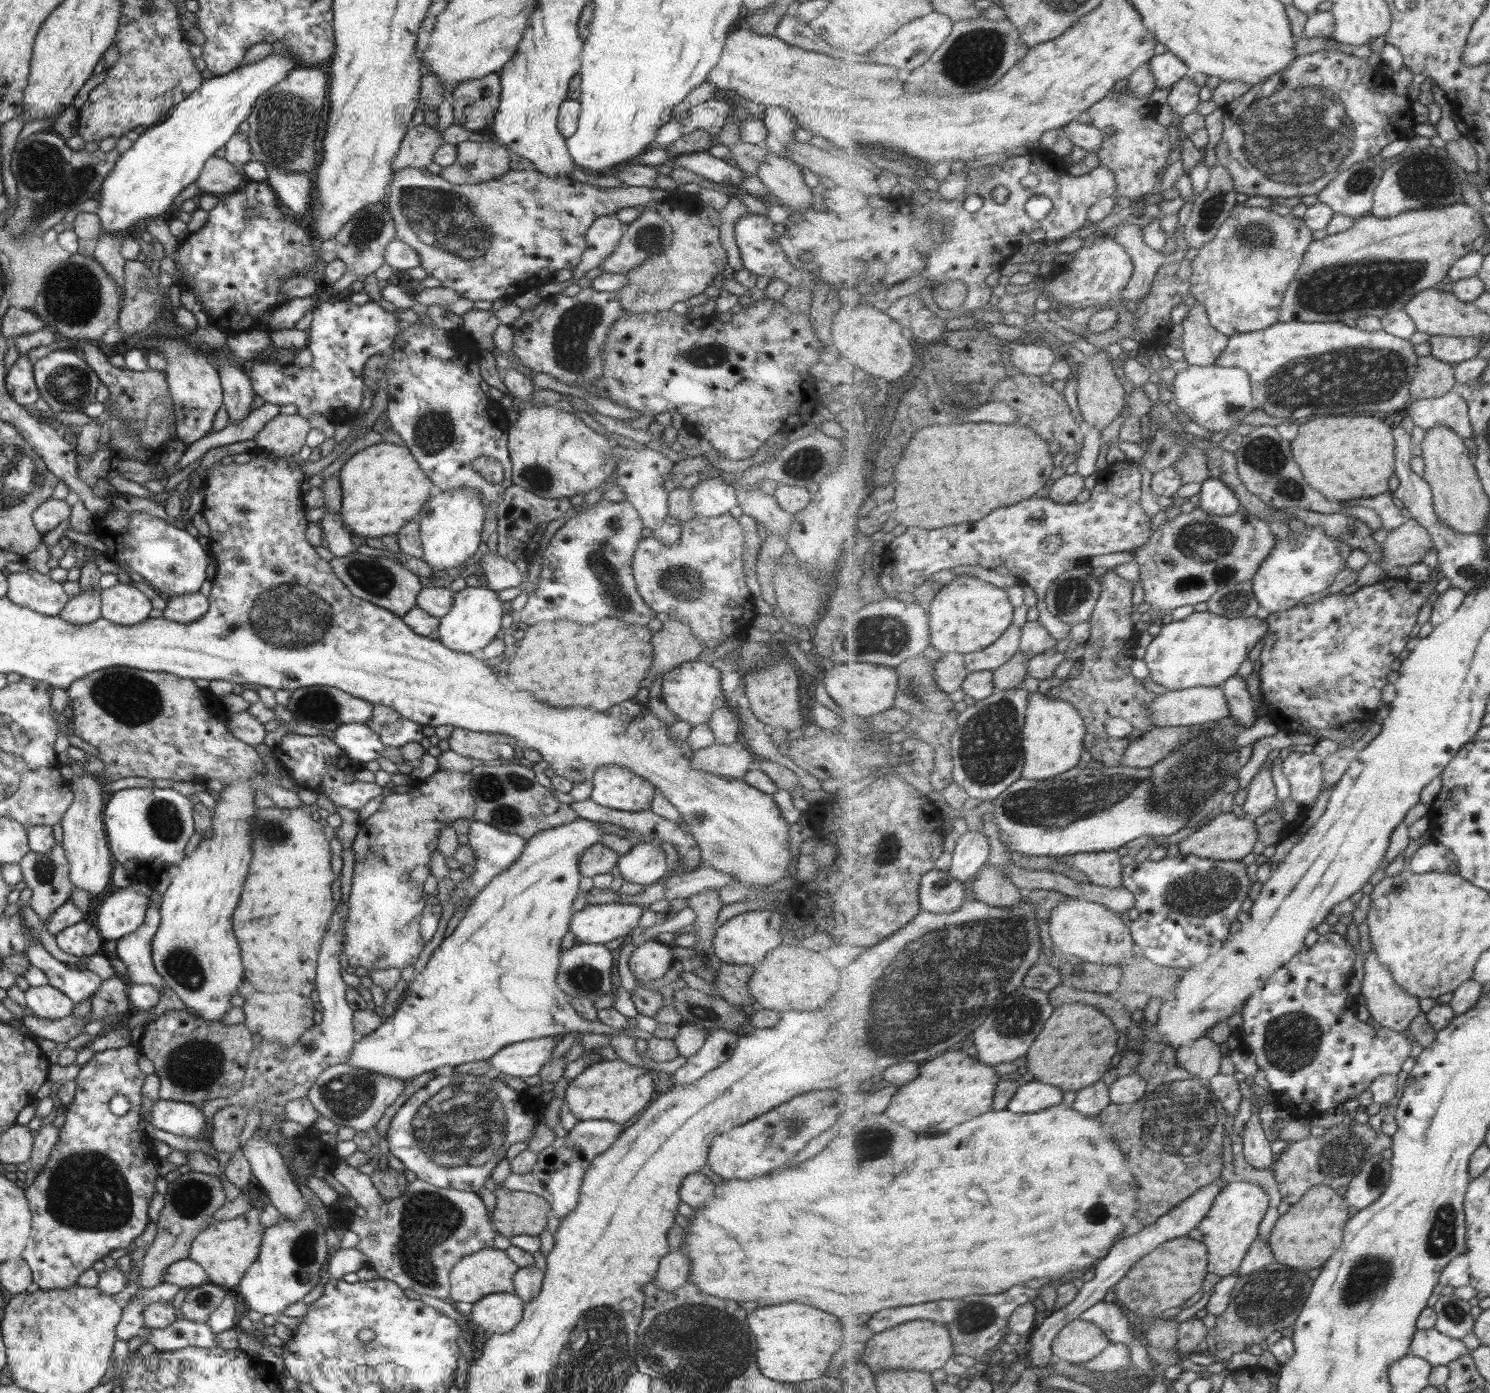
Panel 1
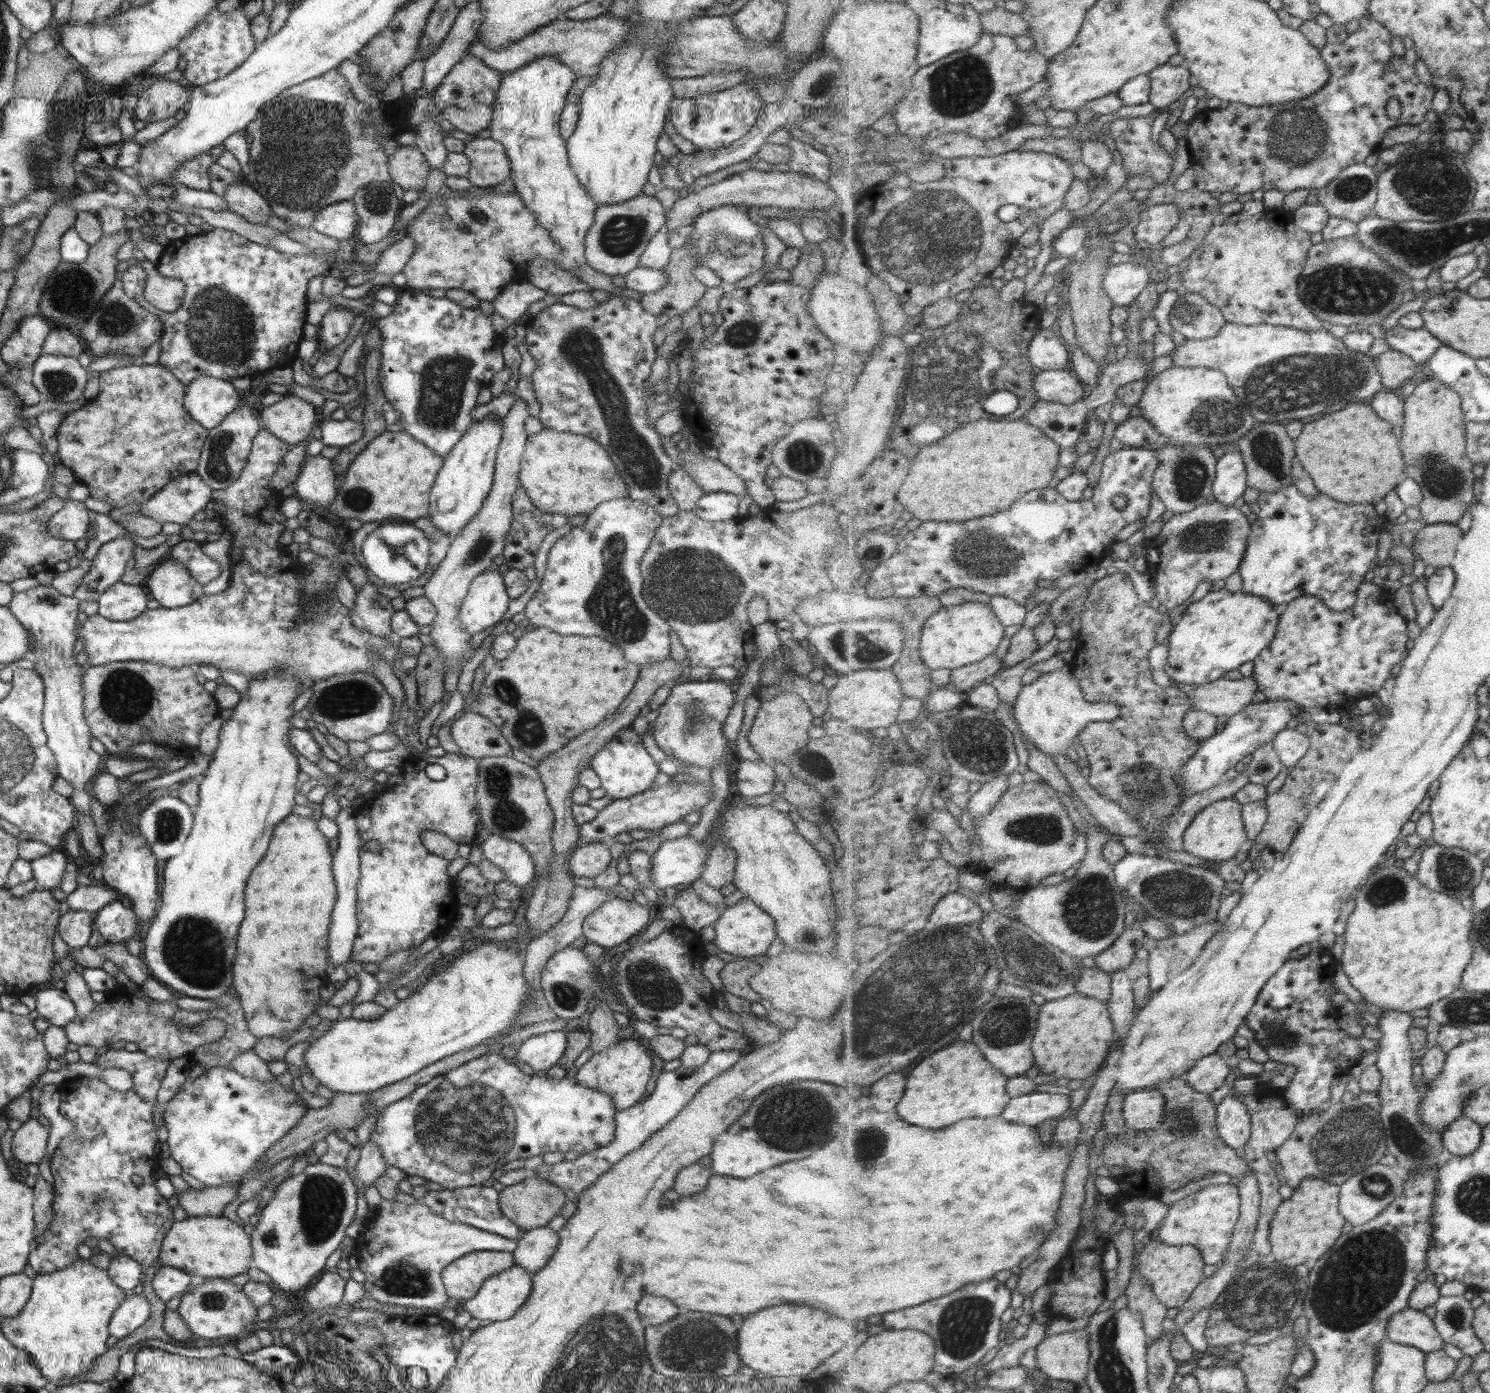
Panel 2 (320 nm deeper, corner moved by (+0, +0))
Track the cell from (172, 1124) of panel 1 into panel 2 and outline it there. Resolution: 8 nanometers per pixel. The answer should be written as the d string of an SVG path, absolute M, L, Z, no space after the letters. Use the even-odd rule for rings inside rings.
M221 1066L211 1068L211 1070L203 1072L203 1074L193 1078L193 1080L187 1079L187 1081L183 1082L181 1085L179 1092L177 1092L171 1100L168 1100L163 1104L163 1106L163 1123L165 1123L165 1129L167 1129L167 1140L165 1143L168 1146L170 1157L181 1167L181 1170L185 1172L185 1174L193 1176L195 1180L199 1180L199 1182L204 1184L204 1186L219 1186L220 1184L227 1184L229 1182L238 1182L238 1180L241 1180L242 1182L247 1178L255 1177L257 1175L261 1176L264 1172L263 1169L259 1169L257 1174L248 1174L248 1172L250 1172L250 1168L254 1168L254 1166L256 1166L258 1158L264 1156L272 1144L279 1141L283 1135L287 1134L287 1131L291 1131L293 1127L297 1126L297 1123L301 1121L301 1117L306 1114L307 1109L305 1101L303 1101L303 1099L301 1099L293 1089L284 1088L276 1080L271 1081L270 1083L264 1083L261 1080L241 1076L232 1069L227 1070L227 1068L221 1068Z

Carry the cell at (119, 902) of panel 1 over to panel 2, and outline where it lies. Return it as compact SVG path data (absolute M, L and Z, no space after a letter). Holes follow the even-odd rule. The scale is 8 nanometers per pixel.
M114 900L96 912L94 926L107 943L126 943L137 928L137 921L132 909Z

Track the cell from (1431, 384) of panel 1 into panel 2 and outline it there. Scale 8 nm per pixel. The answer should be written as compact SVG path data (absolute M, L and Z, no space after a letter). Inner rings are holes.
M1391 348L1376 358L1376 365L1389 390L1399 391L1403 384L1417 376L1416 362L1408 354Z

